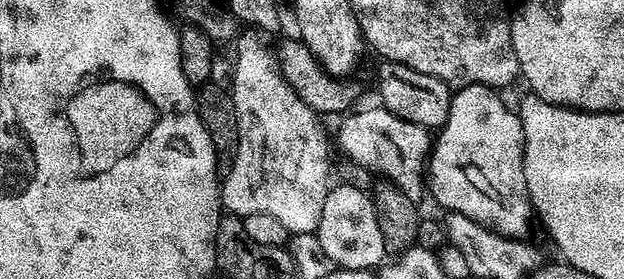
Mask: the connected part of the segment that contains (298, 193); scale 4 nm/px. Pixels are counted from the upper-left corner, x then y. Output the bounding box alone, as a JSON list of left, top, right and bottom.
[219,35,331,234]

